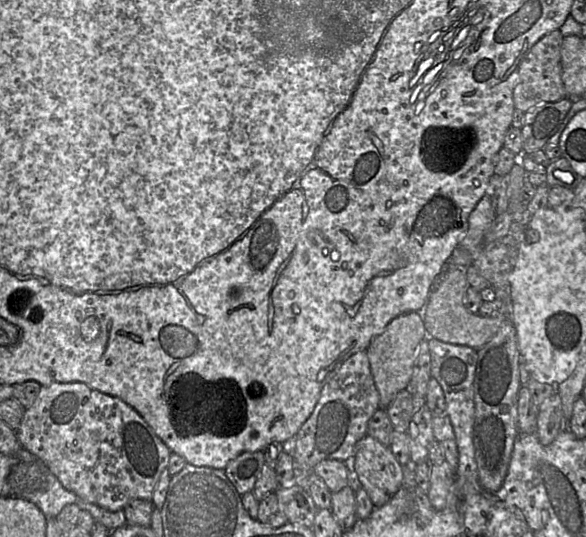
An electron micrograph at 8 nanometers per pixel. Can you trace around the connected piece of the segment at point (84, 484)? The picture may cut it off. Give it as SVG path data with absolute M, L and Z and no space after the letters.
M82 382L41 386L16 434L21 446L41 460L64 488L111 512L123 510L135 499L152 500L172 453L132 406Z

